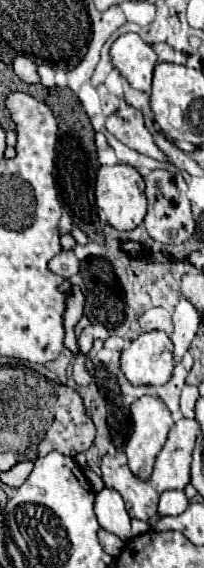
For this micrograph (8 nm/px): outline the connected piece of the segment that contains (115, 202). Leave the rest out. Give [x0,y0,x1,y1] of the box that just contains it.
[96,165,146,231]

